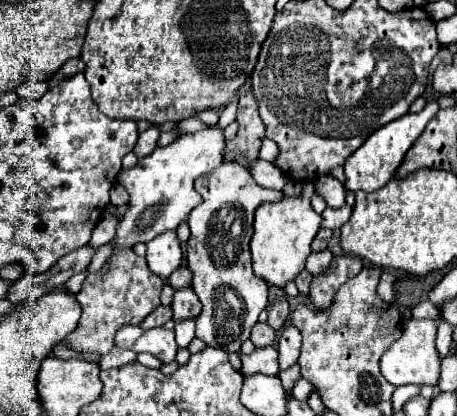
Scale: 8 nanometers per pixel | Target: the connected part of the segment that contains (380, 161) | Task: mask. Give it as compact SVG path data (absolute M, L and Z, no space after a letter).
M428 101L426 107L420 111L420 113L414 113L414 115L404 115L396 121L390 121L388 125L376 129L376 133L372 133L360 149L356 149L356 153L352 153L348 157L348 161L344 163L344 175L346 175L346 181L344 181L344 187L348 191L378 191L382 185L386 185L398 165L402 163L406 151L412 147L412 143L418 139L418 135L424 131L426 123L438 113L438 101Z

